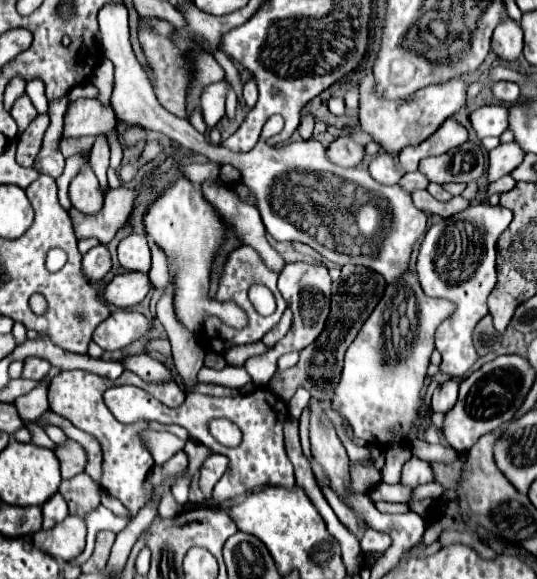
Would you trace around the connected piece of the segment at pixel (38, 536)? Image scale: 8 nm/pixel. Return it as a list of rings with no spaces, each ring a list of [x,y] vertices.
[[[69,515],[53,529],[41,529],[33,535],[33,545],[43,553],[49,553],[57,561],[71,561],[85,549],[87,525],[81,517]]]

